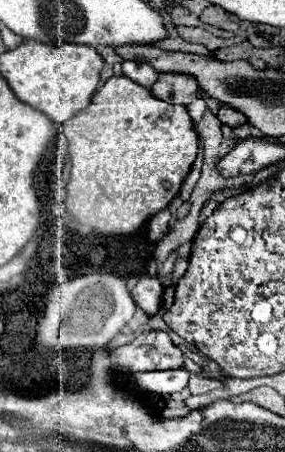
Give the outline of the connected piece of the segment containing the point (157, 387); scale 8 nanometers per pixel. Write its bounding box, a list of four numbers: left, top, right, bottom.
[137,369,189,395]

